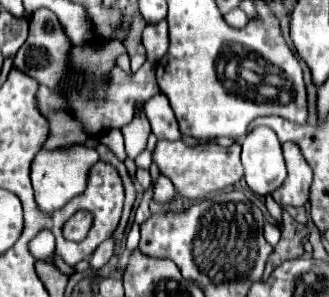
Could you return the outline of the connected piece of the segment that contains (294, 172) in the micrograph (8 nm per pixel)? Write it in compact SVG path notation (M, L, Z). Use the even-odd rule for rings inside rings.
M285 142L283 156L285 156L285 164L287 164L287 178L285 178L283 186L279 186L271 196L283 208L305 206L309 202L309 188L313 182L313 172L309 168L309 164L303 160L299 146Z

